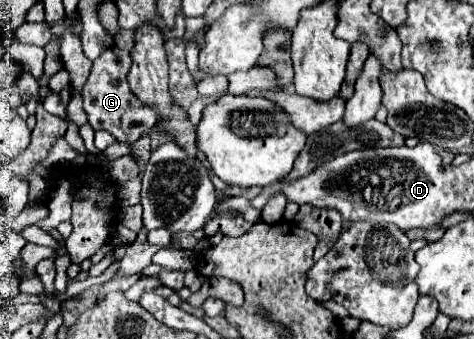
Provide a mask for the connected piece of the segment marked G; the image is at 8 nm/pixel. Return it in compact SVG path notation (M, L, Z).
M118 47L106 49L92 65L90 77L82 89L82 99L84 99L84 111L88 115L88 123L92 125L94 131L104 129L114 135L116 141L126 141L134 143L142 135L146 135L158 121L160 113L152 109L150 105L144 105L132 91L126 81L126 75L130 71L130 53Z

